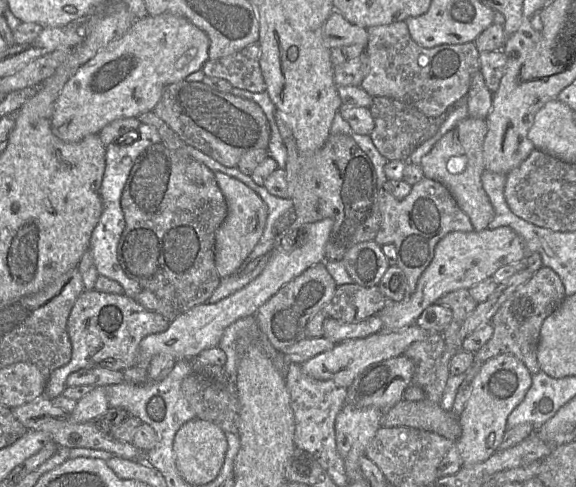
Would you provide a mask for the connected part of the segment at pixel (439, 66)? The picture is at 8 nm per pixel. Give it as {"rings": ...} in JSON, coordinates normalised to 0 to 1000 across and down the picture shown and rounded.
{"rings":[[[703,43],[646,53],[637,60],[639,88],[634,109],[641,121],[641,148],[625,179],[646,199],[667,197],[717,216],[745,244],[760,242],[807,201],[823,150],[833,144],[832,107],[821,86],[771,90],[752,99],[727,94],[712,74]]]}

